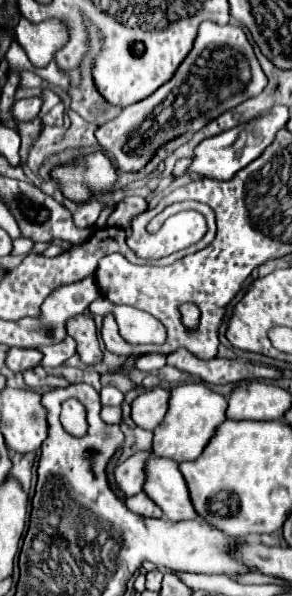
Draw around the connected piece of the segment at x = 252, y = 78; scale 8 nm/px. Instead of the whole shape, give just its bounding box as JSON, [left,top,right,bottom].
[95,21,268,173]

